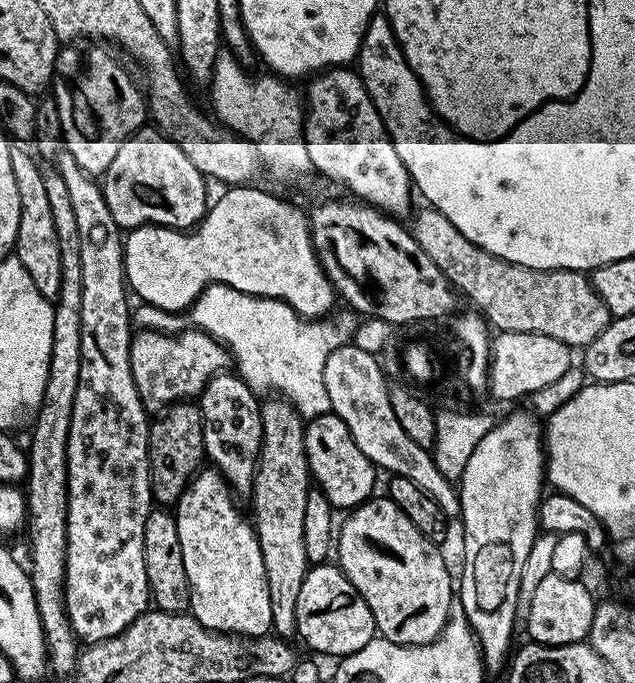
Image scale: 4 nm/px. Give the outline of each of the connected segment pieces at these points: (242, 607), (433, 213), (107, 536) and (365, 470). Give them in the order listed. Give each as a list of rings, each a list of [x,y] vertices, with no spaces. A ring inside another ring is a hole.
[[[204,466],[174,505],[178,526],[178,542],[182,542],[182,558],[186,562],[186,578],[192,587],[190,614],[209,632],[227,632],[233,636],[267,636],[272,632],[270,590],[266,587],[266,566],[256,537],[253,521],[240,513],[224,475],[211,466]]]
[[[424,206],[411,217],[410,231],[413,238],[430,254],[430,262],[446,274],[453,288],[461,297],[469,300],[497,333],[547,334],[566,342],[573,350],[583,350],[594,338],[606,330],[613,320],[606,302],[598,298],[591,279],[583,272],[570,270],[538,270],[530,266],[518,266],[498,258],[482,246],[474,246],[462,230],[458,230],[437,208]]]
[[[63,150],[63,151],[60,151],[60,153],[58,153],[58,155],[56,155],[56,158],[55,158],[55,161],[54,161],[54,163],[55,163],[55,165],[56,165],[56,169],[58,169],[58,171],[60,171],[60,173],[61,173],[61,174],[62,174],[62,182],[66,182],[66,191],[68,191],[68,192],[69,192],[69,193],[70,193],[70,202],[71,202],[71,203],[72,203],[72,205],[74,205],[74,219],[76,219],[76,221],[77,221],[77,222],[78,222],[78,238],[79,238],[79,240],[80,240],[80,241],[81,241],[81,242],[82,242],[82,367],[80,367],[80,368],[79,368],[79,369],[78,369],[78,390],[77,390],[77,391],[76,391],[76,393],[74,393],[74,414],[70,414],[70,438],[69,438],[69,439],[68,439],[68,445],[67,445],[67,446],[66,446],[66,462],[67,462],[67,463],[68,463],[68,525],[67,525],[67,526],[66,526],[66,550],[65,550],[65,551],[64,551],[64,605],[65,605],[65,606],[66,606],[66,614],[67,614],[67,615],[68,615],[68,621],[69,621],[69,622],[70,622],[70,626],[71,626],[71,627],[72,627],[72,633],[74,633],[74,634],[75,634],[75,635],[76,635],[76,638],[77,638],[77,641],[80,641],[80,642],[83,642],[83,643],[84,643],[84,644],[85,644],[85,645],[89,645],[89,644],[97,644],[97,643],[98,643],[98,642],[102,642],[102,641],[103,641],[103,640],[105,640],[105,639],[106,639],[106,638],[110,638],[110,637],[111,637],[111,636],[117,636],[117,635],[118,635],[118,634],[122,634],[122,630],[126,630],[126,626],[130,626],[130,622],[134,622],[134,618],[138,618],[138,617],[139,617],[139,616],[140,616],[140,615],[142,615],[142,614],[143,614],[143,612],[147,612],[147,611],[149,611],[149,608],[150,608],[150,597],[149,597],[149,594],[148,594],[148,583],[147,583],[147,582],[146,582],[146,558],[145,558],[145,557],[144,557],[144,531],[145,531],[145,530],[146,530],[146,518],[147,518],[147,517],[148,517],[148,516],[149,516],[149,515],[150,515],[150,513],[151,513],[151,512],[152,512],[152,509],[153,509],[153,507],[154,507],[154,501],[153,501],[153,499],[152,499],[152,475],[151,475],[151,474],[150,474],[150,470],[149,470],[149,469],[148,469],[148,425],[149,425],[149,423],[150,423],[150,413],[149,413],[149,411],[148,411],[148,409],[147,409],[147,408],[145,408],[145,406],[144,406],[144,404],[143,404],[143,402],[142,402],[142,401],[141,401],[141,400],[140,400],[140,395],[139,395],[139,394],[138,394],[138,390],[137,390],[137,389],[136,389],[136,387],[135,387],[135,386],[134,386],[134,374],[133,374],[133,373],[132,373],[132,371],[131,371],[131,370],[130,370],[130,346],[131,346],[131,345],[132,345],[132,337],[133,337],[133,335],[134,335],[134,320],[133,320],[133,317],[132,317],[132,316],[131,316],[131,315],[130,315],[130,308],[129,308],[129,312],[128,312],[128,296],[129,296],[129,297],[130,297],[130,289],[129,289],[129,286],[128,286],[128,280],[127,280],[127,279],[125,279],[125,277],[124,277],[124,236],[123,236],[123,235],[122,235],[122,230],[121,230],[121,228],[120,228],[120,227],[119,227],[119,226],[118,226],[118,222],[114,222],[114,214],[110,214],[110,206],[106,206],[106,198],[105,198],[105,197],[104,197],[104,189],[103,189],[103,187],[101,187],[101,185],[100,185],[100,184],[99,184],[99,183],[97,183],[97,181],[96,181],[96,180],[95,180],[95,179],[93,179],[93,177],[90,177],[90,176],[88,176],[88,175],[87,175],[87,174],[86,174],[86,173],[85,173],[85,172],[84,172],[84,171],[83,171],[83,170],[82,170],[82,166],[78,166],[78,162],[74,162],[74,154],[70,154],[70,153],[69,153],[69,152],[67,152],[67,151],[66,151],[66,150]]]
[[[335,414],[311,417],[304,430],[304,441],[311,479],[318,491],[326,494],[333,509],[356,508],[377,491],[378,469],[370,462],[370,458],[366,458],[366,454],[362,454],[362,450],[358,450],[358,442],[354,442],[342,418],[338,418]]]

